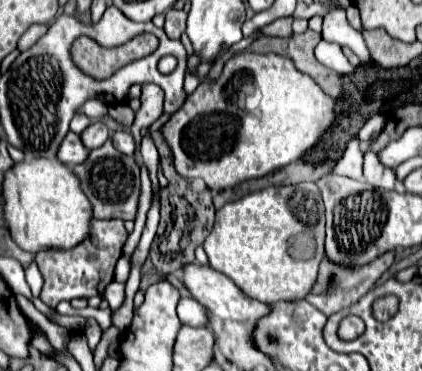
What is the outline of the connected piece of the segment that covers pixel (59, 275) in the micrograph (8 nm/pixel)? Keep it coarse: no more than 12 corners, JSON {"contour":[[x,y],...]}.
{"contour":[[93,220],[71,250],[41,250],[41,300],[103,296],[127,240]]}

